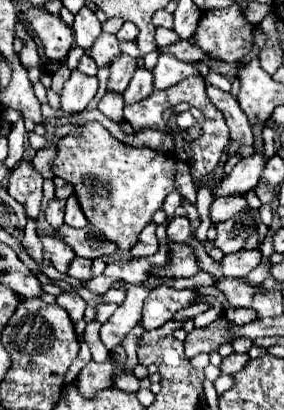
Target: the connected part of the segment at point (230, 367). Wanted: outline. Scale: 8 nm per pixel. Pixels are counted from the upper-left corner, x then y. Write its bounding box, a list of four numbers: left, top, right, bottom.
[221,352,249,374]

